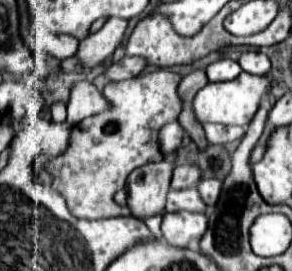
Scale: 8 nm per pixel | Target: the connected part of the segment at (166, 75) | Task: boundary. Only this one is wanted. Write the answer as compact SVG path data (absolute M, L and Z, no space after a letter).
M155 70L125 82L107 84L103 96L111 106L73 126L67 152L49 162L49 172L55 176L53 188L65 196L73 216L89 220L131 216L131 210L117 204L113 196L125 188L125 180L135 168L163 158L157 148L157 132L163 124L177 120L177 114L183 110L183 100L177 92L181 78L181 74L171 70Z

